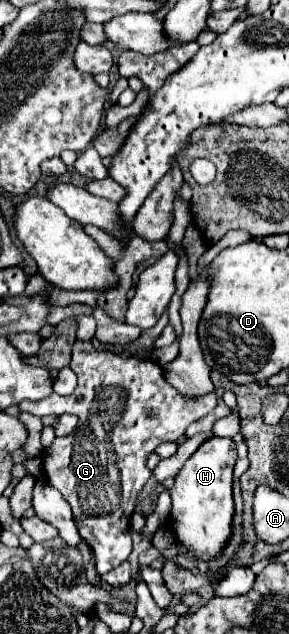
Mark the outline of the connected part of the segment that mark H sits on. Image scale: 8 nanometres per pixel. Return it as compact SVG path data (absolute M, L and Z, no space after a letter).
M213 437L203 443L175 477L171 493L171 521L165 527L173 533L175 543L183 547L183 557L211 561L221 557L223 547L233 535L233 467L237 463L235 443L225 437Z

